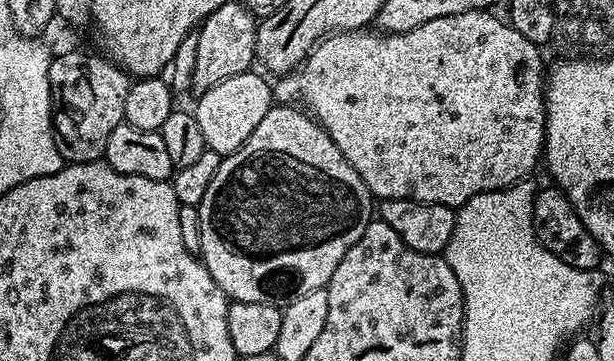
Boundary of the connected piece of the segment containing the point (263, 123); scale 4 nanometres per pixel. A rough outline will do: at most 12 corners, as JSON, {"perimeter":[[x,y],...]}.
{"perimeter":[[275,103],[196,206],[231,302],[325,289],[372,220],[326,130]]}

